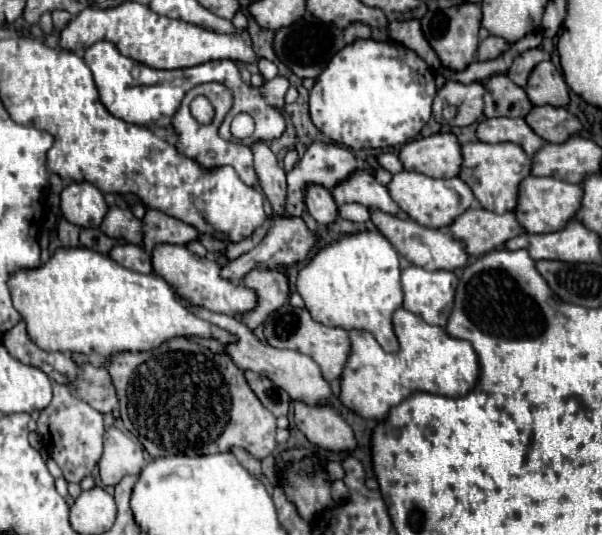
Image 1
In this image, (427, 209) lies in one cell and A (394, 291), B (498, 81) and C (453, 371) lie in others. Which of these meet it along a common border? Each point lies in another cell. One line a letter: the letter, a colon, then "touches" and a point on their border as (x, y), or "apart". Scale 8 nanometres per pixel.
A: apart
B: apart
C: apart

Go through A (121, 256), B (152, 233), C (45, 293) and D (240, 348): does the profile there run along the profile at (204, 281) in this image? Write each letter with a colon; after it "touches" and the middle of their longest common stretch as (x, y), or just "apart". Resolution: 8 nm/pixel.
A: touches (151, 263)
B: touches (167, 244)
C: touches (170, 286)
D: touches (211, 310)

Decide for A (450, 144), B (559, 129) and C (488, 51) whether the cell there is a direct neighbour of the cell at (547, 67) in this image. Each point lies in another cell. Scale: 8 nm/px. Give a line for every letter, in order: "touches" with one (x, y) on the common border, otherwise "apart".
A: apart
B: touches (550, 104)
C: apart

